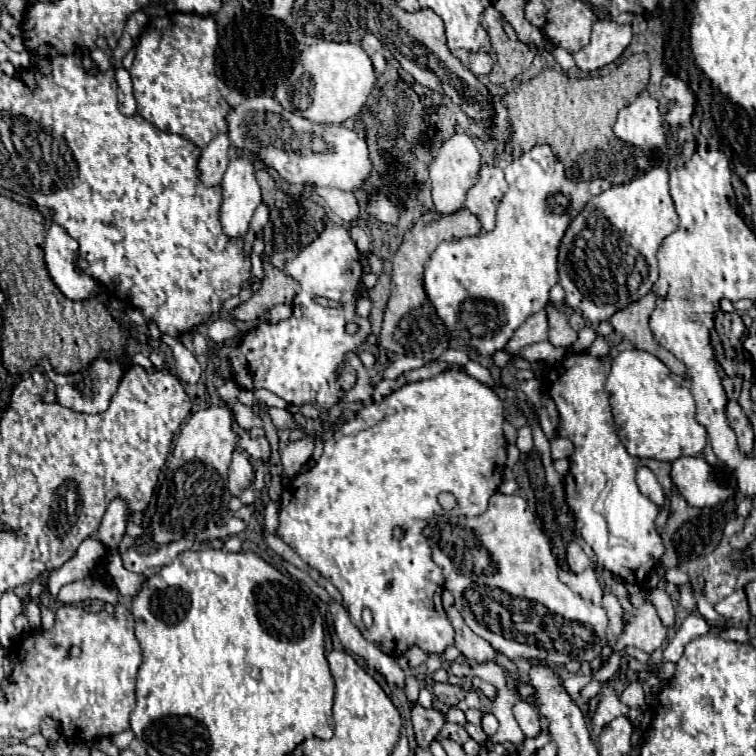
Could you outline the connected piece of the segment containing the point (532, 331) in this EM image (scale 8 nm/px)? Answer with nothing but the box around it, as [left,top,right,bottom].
[505,315,547,357]

